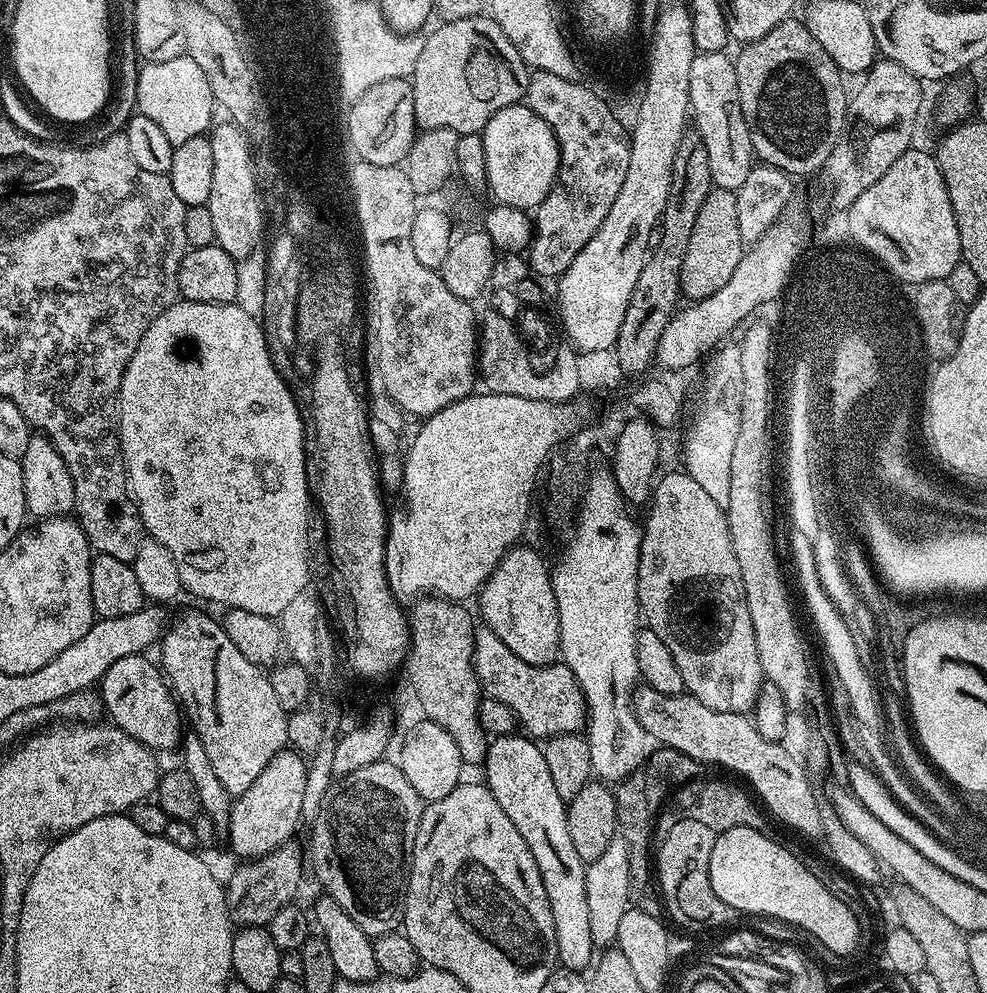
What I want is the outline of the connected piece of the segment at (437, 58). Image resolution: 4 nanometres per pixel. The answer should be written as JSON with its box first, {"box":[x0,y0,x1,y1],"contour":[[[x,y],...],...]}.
{"box":[410,14,530,136],"contour":[[[481,14],[474,18],[462,18],[458,22],[441,23],[432,33],[424,36],[422,54],[418,54],[418,66],[410,83],[414,90],[414,118],[417,129],[445,128],[454,130],[461,136],[483,133],[486,122],[511,104],[519,104],[528,90],[530,69],[518,54],[518,50],[506,38],[502,26],[491,15]]]}

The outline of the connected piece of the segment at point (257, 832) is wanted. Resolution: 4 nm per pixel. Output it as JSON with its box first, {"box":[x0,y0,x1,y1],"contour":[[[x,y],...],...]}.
{"box":[227,750,308,862],"contour":[[[285,750],[279,752],[272,758],[266,770],[254,778],[254,782],[246,791],[233,801],[233,806],[229,812],[227,839],[230,838],[230,846],[233,852],[240,856],[240,860],[247,862],[257,860],[259,856],[270,854],[278,850],[283,844],[289,843],[296,832],[296,827],[302,824],[302,797],[306,794],[306,774],[308,764],[305,757],[295,750]]]}

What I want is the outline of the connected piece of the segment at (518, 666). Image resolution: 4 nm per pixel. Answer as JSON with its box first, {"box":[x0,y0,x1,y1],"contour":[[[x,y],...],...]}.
{"box":[473,627,587,740],"contour":[[[479,627],[475,636],[473,668],[480,689],[487,699],[502,702],[510,707],[517,723],[531,737],[545,740],[554,736],[579,733],[587,723],[587,708],[580,684],[567,664],[557,662],[546,667],[535,667],[526,663],[493,631]]]}

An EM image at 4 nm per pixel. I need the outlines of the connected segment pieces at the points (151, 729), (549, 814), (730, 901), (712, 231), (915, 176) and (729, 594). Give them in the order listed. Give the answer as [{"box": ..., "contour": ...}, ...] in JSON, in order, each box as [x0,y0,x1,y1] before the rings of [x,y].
[{"box":[98,655,182,750],"contour":[[[147,655],[118,658],[110,670],[100,679],[98,695],[103,711],[108,712],[107,719],[117,728],[121,728],[130,738],[142,742],[147,748],[161,750],[172,748],[181,743],[182,708],[171,687],[166,683],[166,676],[155,663],[148,661]]]},{"box":[482,734,594,973],"contour":[[[524,734],[495,737],[488,745],[482,771],[483,783],[488,785],[494,798],[498,798],[498,806],[506,810],[518,834],[522,834],[526,846],[530,846],[534,862],[538,862],[538,874],[542,874],[542,886],[546,886],[546,898],[550,898],[550,914],[554,914],[559,967],[583,973],[584,967],[588,963],[589,967],[594,960],[590,910],[586,902],[586,865],[582,858],[578,858],[578,850],[574,850],[574,841],[570,839],[566,801],[558,798],[558,790],[546,766],[544,749],[535,739]]]},{"box":[710,828,860,958],"contour":[[[735,828],[734,830],[726,830],[717,835],[716,841],[714,842],[714,850],[710,850],[710,886],[714,890],[714,894],[718,894],[718,898],[722,898],[722,902],[726,903],[731,911],[737,914],[768,915],[776,919],[785,920],[794,926],[805,927],[806,930],[810,930],[827,949],[832,951],[837,958],[844,958],[844,956],[855,953],[859,942],[860,930],[858,918],[854,918],[854,914],[850,912],[850,906],[846,906],[846,902],[838,902],[838,898],[834,898],[834,894],[830,894],[830,890],[826,890],[826,886],[812,873],[811,867],[809,867],[807,863],[804,865],[790,849],[783,848],[778,841],[771,840],[768,835],[769,833],[767,831],[759,832],[753,828]]]},{"box":[679,187,746,301],"contour":[[[713,187],[702,202],[698,216],[690,230],[690,240],[686,245],[685,257],[682,258],[679,291],[688,295],[689,301],[704,300],[710,294],[722,290],[734,274],[738,262],[746,251],[746,241],[738,230],[737,203],[735,192],[725,188]]]},{"box":[846,146,962,286],"contour":[[[912,146],[908,151],[902,153],[898,160],[886,170],[886,174],[883,174],[882,178],[874,182],[869,189],[862,191],[857,200],[846,209],[846,221],[851,225],[851,236],[855,247],[861,252],[867,252],[893,281],[899,282],[901,280],[904,284],[912,284],[911,286],[919,286],[931,280],[947,280],[950,270],[954,270],[954,266],[962,263],[958,222],[954,218],[954,206],[950,206],[950,194],[946,194],[946,182],[942,178],[942,170],[931,151],[919,152],[916,148],[916,146]]]},{"box":[636,470,765,713],"contour":[[[683,470],[677,472],[668,472],[659,477],[655,481],[652,498],[647,505],[648,517],[642,520],[642,531],[640,533],[640,561],[638,562],[638,574],[636,575],[636,585],[638,586],[638,598],[640,599],[640,610],[642,613],[643,623],[650,629],[654,630],[654,634],[658,634],[658,638],[662,638],[662,642],[666,642],[666,650],[670,650],[670,658],[674,658],[674,666],[678,666],[678,670],[682,673],[682,682],[684,683],[687,695],[698,698],[698,702],[702,702],[702,706],[710,706],[710,710],[722,710],[723,712],[742,712],[751,713],[752,707],[756,705],[756,699],[760,693],[760,687],[763,686],[765,678],[762,670],[762,662],[758,662],[758,642],[754,642],[754,622],[750,622],[750,610],[746,606],[746,594],[742,586],[742,570],[738,570],[738,558],[734,558],[734,546],[730,542],[730,526],[728,525],[728,514],[725,509],[718,506],[718,502],[714,502],[714,498],[710,498],[710,494],[706,494],[706,490],[702,486],[698,486],[698,482],[694,482],[694,478]]]}]

